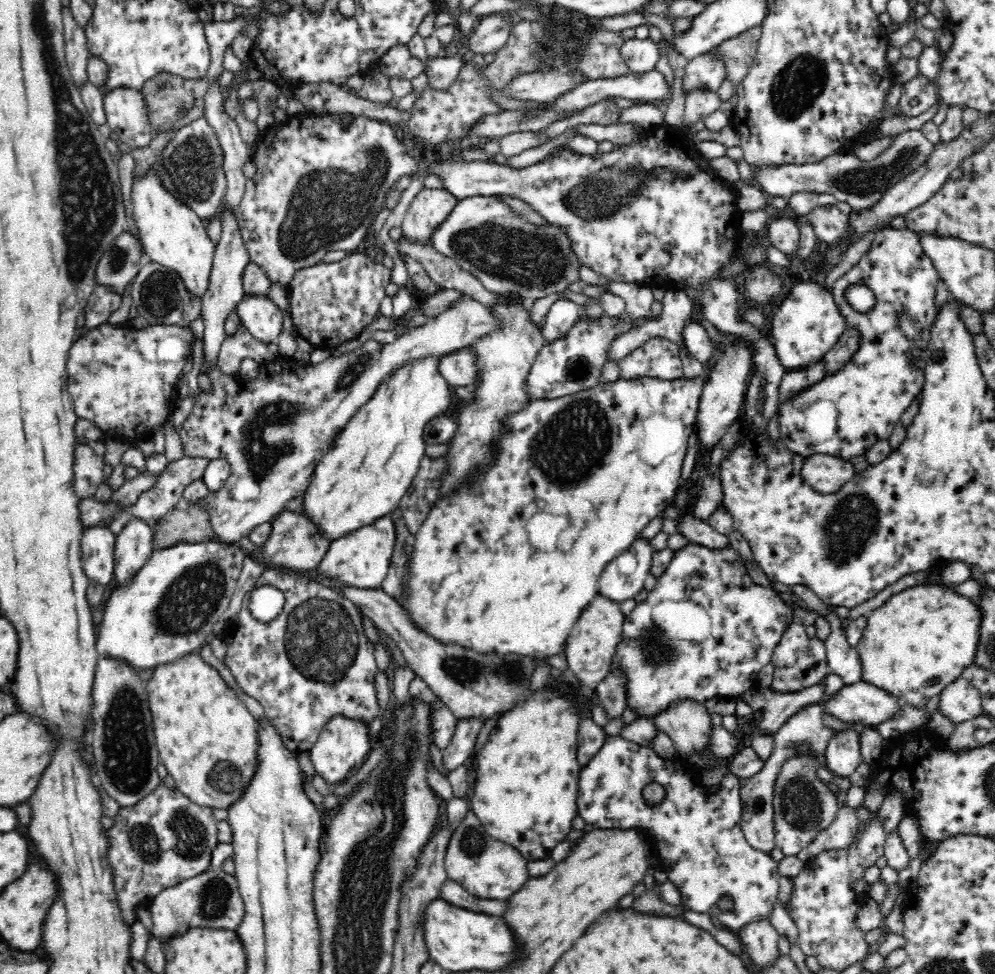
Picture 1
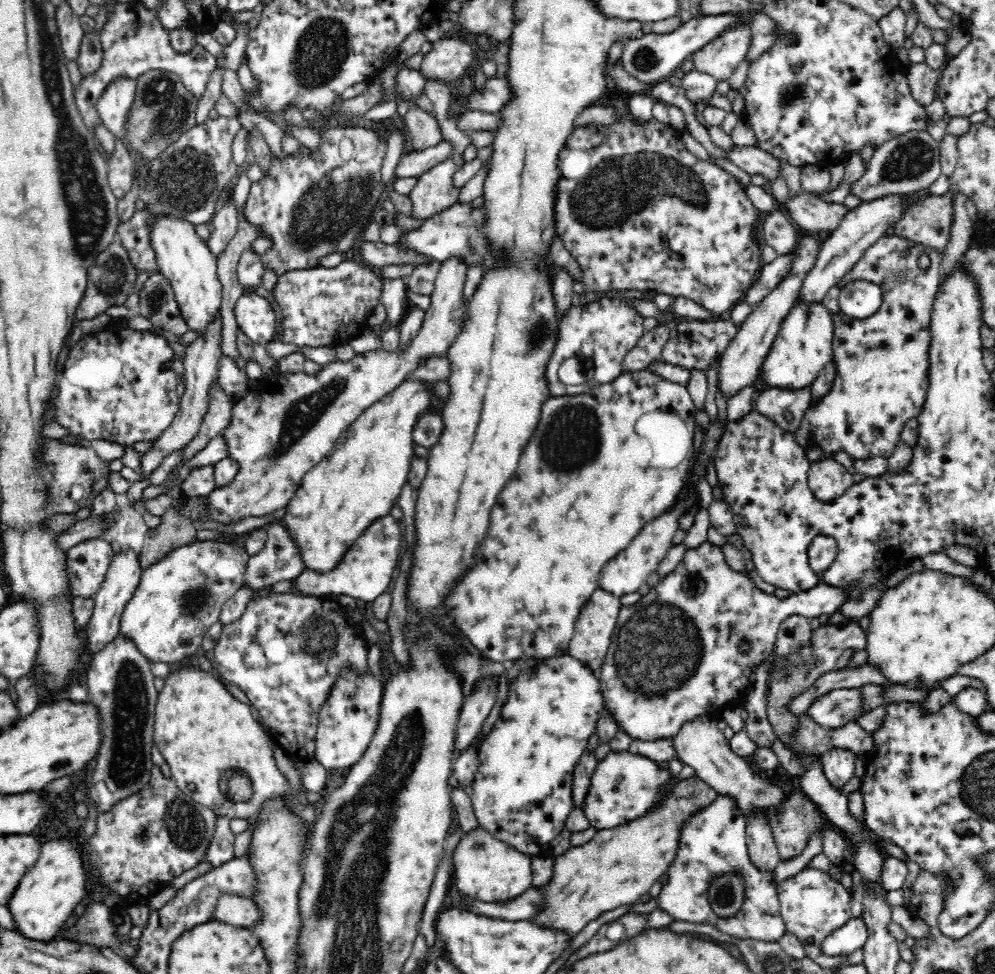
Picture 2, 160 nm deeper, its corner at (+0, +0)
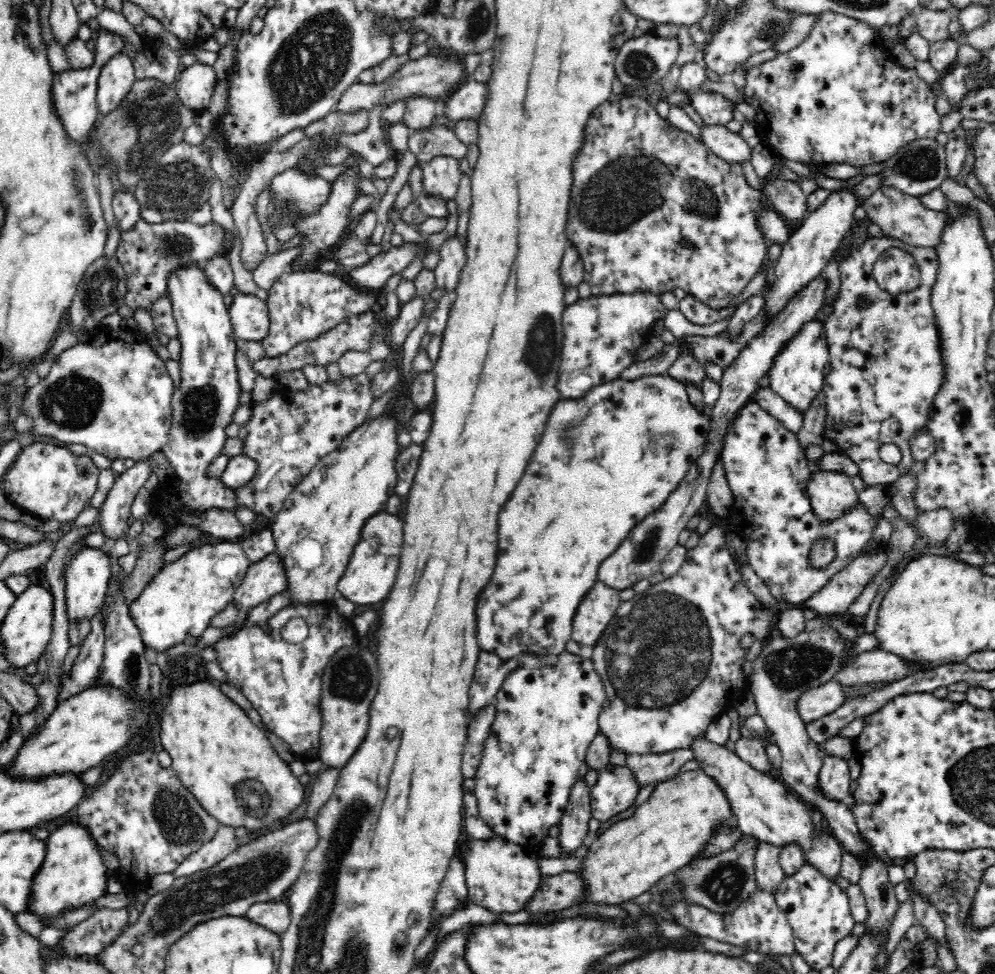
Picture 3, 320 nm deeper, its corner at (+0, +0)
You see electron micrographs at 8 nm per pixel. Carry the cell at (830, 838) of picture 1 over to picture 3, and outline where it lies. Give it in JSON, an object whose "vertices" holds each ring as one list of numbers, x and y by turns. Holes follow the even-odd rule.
{"vertices":[[705,734,690,745,688,750,692,751,692,760,698,762,699,770,714,780,725,794,736,825,743,833,776,844,780,848,790,841,800,841,806,854,806,864,820,869,828,880,834,883,837,881,841,876,843,847,831,833,822,830,822,834,816,834,811,811,794,796,793,791,788,791,788,786,780,779,774,780,770,775,754,769,735,752,728,750,725,744,711,742]]}

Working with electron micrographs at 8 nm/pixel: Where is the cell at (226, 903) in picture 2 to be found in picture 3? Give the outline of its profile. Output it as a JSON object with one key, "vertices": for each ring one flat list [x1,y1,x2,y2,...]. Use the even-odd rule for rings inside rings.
{"vertices":[[272,901,255,902,244,912,243,918,278,934,283,933,291,921,289,907]]}

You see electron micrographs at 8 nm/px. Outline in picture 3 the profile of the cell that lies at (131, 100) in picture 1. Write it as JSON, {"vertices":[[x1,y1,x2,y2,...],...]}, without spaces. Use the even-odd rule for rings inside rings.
{"vertices":[[117,55,110,61,98,80,96,102,100,116,114,112,137,81,134,65,126,55]]}

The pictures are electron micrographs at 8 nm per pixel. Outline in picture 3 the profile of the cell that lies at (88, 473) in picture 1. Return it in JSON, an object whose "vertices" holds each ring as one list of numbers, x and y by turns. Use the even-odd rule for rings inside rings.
{"vertices":[[33,442,17,454,13,465,7,470,5,494,24,514,43,519,56,519,62,522,74,520,85,508,95,493,100,476,100,468,94,464,90,456,74,454,64,445,54,445,44,442]]}

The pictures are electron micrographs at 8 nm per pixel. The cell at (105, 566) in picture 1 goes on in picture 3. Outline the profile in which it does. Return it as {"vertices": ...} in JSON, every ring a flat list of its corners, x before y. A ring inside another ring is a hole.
{"vertices":[[101,548,85,549,76,553,66,568,66,603,70,621,80,617,94,616,97,608,107,596,108,586,112,579,112,558]]}

